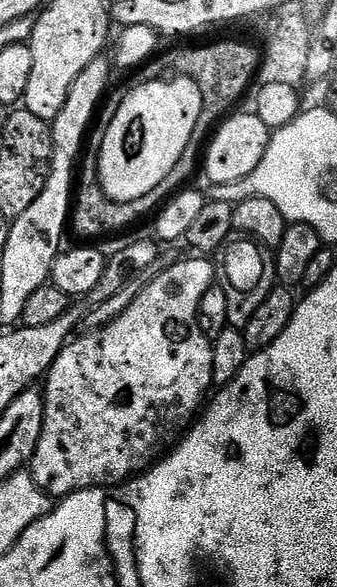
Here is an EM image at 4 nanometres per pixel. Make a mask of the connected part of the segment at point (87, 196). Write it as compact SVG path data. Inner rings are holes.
M111 96L104 97L99 103L99 109L95 111L95 117L91 123L90 131L85 139L85 149L81 155L81 165L77 170L77 181L73 186L73 205L69 215L69 226L73 231L80 234L80 239L95 240L91 238L103 238L122 226L127 226L131 218L139 218L145 214L145 206L142 201L138 202L115 202L105 194L105 188L101 186L99 179L99 153L103 143L103 134L109 128L109 124L115 115L116 99Z

